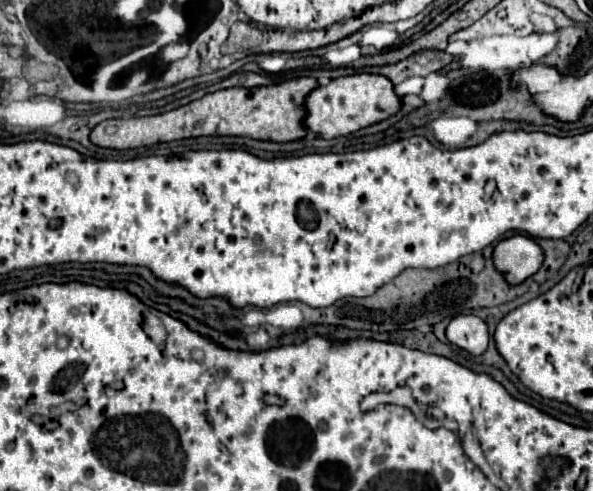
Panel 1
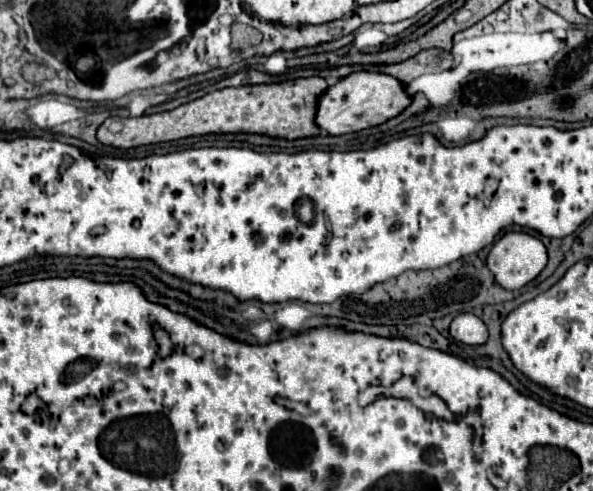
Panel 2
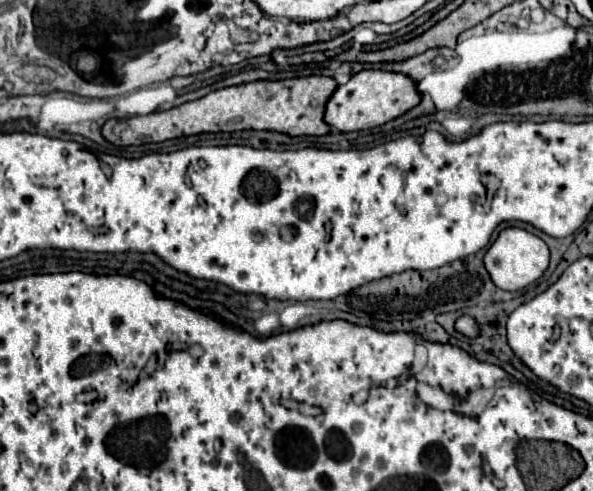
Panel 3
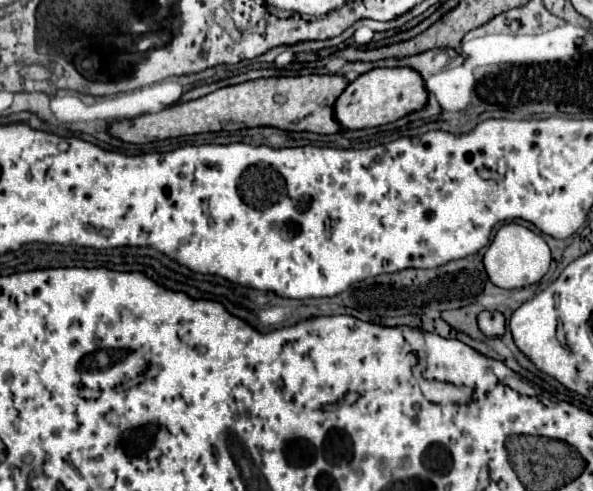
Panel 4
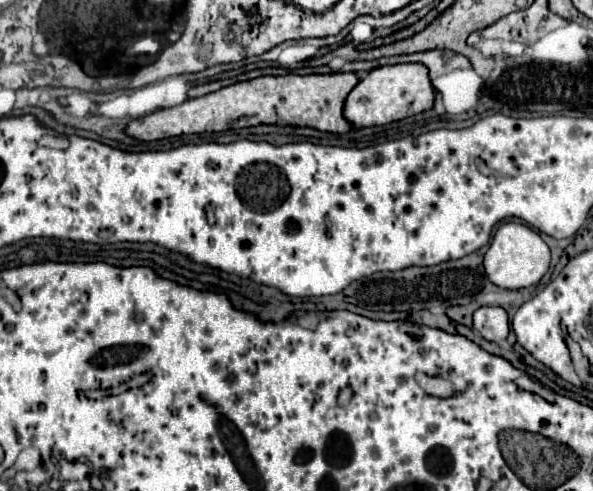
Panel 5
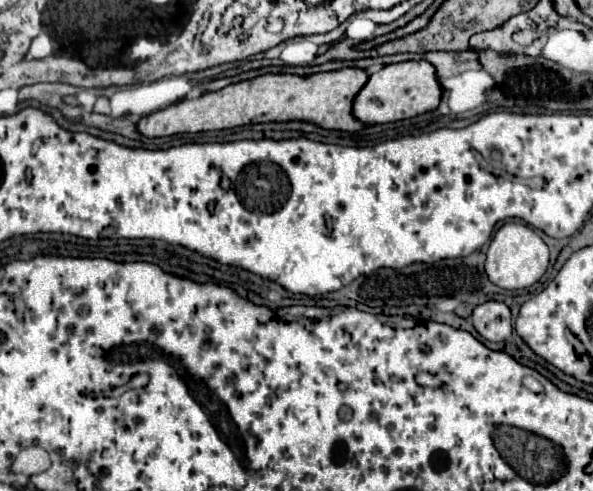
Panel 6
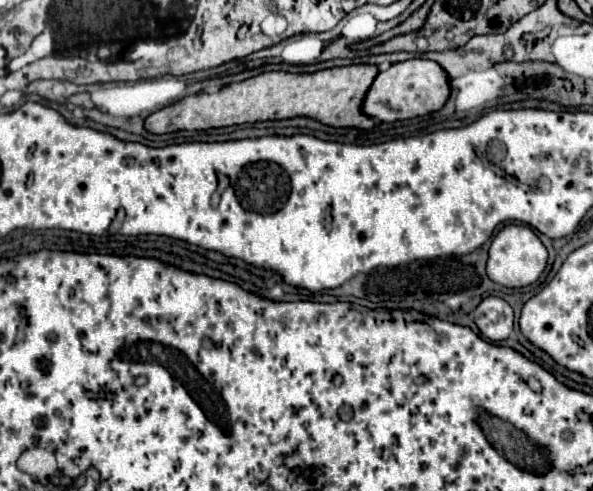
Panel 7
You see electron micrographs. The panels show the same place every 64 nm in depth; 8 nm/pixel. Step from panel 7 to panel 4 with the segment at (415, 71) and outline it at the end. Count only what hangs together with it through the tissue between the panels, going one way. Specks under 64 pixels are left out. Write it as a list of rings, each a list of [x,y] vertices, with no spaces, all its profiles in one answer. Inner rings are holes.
[[[374,68],[370,72],[360,74],[344,88],[342,96],[338,96],[338,100],[334,102],[334,118],[338,120],[338,124],[342,124],[344,130],[374,128],[424,108],[426,100],[428,92],[418,72],[410,68]]]

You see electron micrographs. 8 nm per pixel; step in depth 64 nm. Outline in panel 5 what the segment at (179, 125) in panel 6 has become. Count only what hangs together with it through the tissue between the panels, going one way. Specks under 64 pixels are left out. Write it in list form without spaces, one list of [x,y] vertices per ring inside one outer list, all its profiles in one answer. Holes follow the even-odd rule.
[[[352,72],[346,74],[310,74],[310,76],[262,76],[248,82],[238,82],[218,92],[186,100],[178,106],[146,114],[138,120],[128,122],[126,134],[136,140],[152,142],[182,134],[202,134],[202,132],[224,132],[258,124],[276,126],[308,126],[320,132],[344,134],[352,126],[342,116],[344,100],[348,92],[358,84]]]

